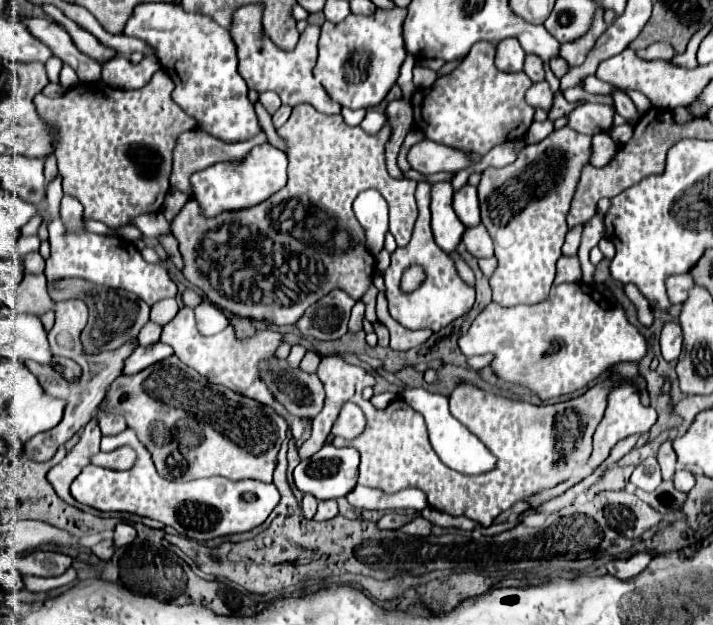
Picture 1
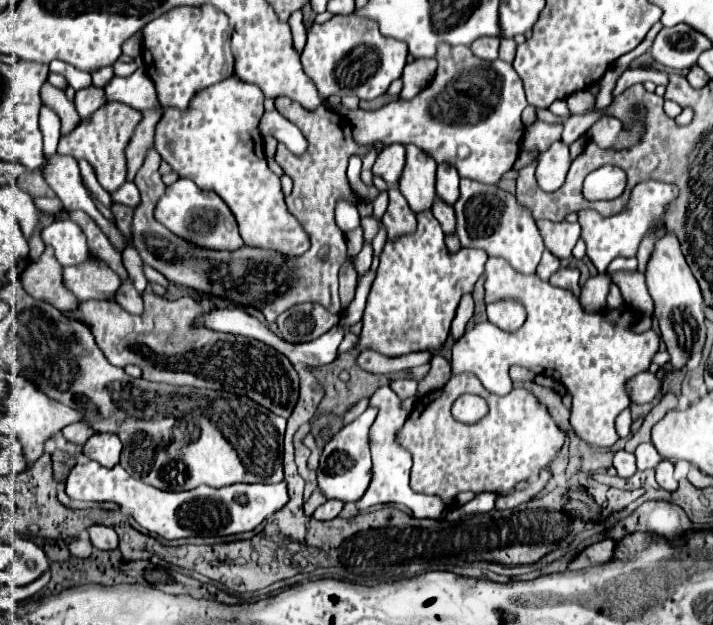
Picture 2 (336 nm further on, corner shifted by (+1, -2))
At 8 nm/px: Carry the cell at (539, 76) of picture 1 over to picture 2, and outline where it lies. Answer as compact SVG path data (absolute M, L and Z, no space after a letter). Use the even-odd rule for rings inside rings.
M500 39L500 59L512 63L516 57L516 41L514 39Z

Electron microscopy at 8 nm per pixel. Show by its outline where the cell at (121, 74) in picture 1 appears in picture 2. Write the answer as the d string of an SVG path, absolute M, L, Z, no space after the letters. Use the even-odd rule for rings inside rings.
M144 67L134 71L130 77L112 77L108 85L104 87L108 101L120 101L128 103L130 107L136 107L140 111L144 109L156 109L164 113L162 103L158 101L156 87L152 79L146 75Z

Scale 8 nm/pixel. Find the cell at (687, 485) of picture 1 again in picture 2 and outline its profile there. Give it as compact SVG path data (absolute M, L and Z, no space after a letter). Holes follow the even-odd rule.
M662 461L658 467L656 467L656 481L660 483L662 489L666 491L676 491L678 487L678 481L674 479L674 465L670 461Z

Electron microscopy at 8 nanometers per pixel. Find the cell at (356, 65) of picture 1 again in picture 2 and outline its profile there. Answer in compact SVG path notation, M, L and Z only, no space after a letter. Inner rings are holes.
M350 13L334 15L326 23L314 23L302 51L302 67L314 81L322 99L330 95L356 95L360 99L376 99L384 95L394 79L402 75L408 47L404 41L384 37L374 19Z

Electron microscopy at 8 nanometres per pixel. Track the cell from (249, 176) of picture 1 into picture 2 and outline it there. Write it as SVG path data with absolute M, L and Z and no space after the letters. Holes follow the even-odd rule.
M178 179L176 183L172 183L166 189L164 197L158 201L154 215L172 233L176 233L184 239L192 239L196 245L230 249L230 251L244 245L244 241L238 233L236 217L232 215L228 205L222 201L222 197L212 191L200 189L192 179Z

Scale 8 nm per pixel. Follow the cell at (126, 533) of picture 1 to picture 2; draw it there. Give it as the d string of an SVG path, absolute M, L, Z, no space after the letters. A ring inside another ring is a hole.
M92 525L88 529L90 533L90 541L96 549L102 549L102 551L108 551L108 549L118 549L118 535L112 527L106 527L106 525Z

